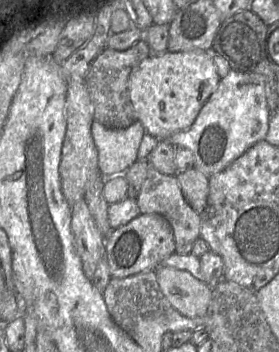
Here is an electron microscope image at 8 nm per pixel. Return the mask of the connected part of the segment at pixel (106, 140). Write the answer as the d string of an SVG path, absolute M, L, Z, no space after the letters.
M95 119L91 133L98 151L99 172L104 181L125 171L137 160L138 149L145 134L137 120L127 128L108 128Z

